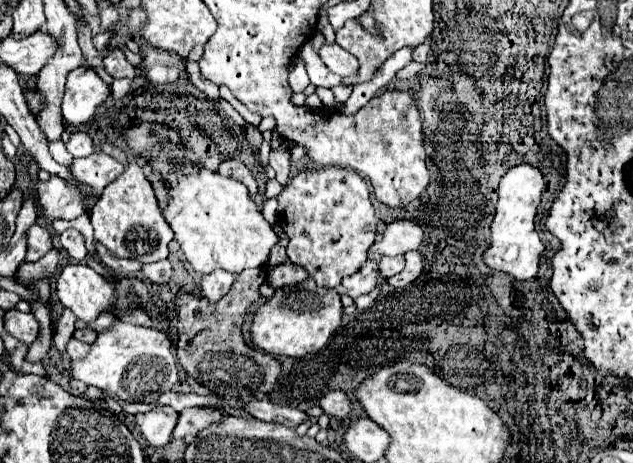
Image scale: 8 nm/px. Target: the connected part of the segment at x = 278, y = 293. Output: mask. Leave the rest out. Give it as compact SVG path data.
M306 278L294 286L282 286L274 290L274 296L266 298L264 304L252 312L250 336L252 344L270 356L292 356L302 358L316 354L332 336L342 322L342 302L336 290L316 286L312 278Z

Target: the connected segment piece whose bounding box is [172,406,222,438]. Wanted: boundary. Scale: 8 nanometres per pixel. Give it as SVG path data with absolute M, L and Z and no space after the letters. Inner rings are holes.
M188 408L180 412L178 416L178 426L172 432L172 438L186 438L186 436L196 436L200 430L210 426L212 422L218 422L222 414L206 414L202 408Z

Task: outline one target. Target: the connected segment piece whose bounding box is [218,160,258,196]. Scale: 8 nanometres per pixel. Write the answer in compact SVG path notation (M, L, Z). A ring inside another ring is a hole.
M224 160L224 162L220 164L218 172L220 172L222 176L232 176L232 178L240 180L240 182L248 188L250 196L256 196L256 192L258 192L256 180L254 180L252 172L244 166L244 162L238 162L238 160Z

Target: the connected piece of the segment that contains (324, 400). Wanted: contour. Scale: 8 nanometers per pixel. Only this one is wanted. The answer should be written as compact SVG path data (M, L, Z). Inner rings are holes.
M342 390L326 392L326 394L318 400L318 406L320 406L326 414L330 414L330 416L334 416L334 418L338 418L338 420L348 418L350 412L352 412L352 404L350 404L346 392L342 392Z

